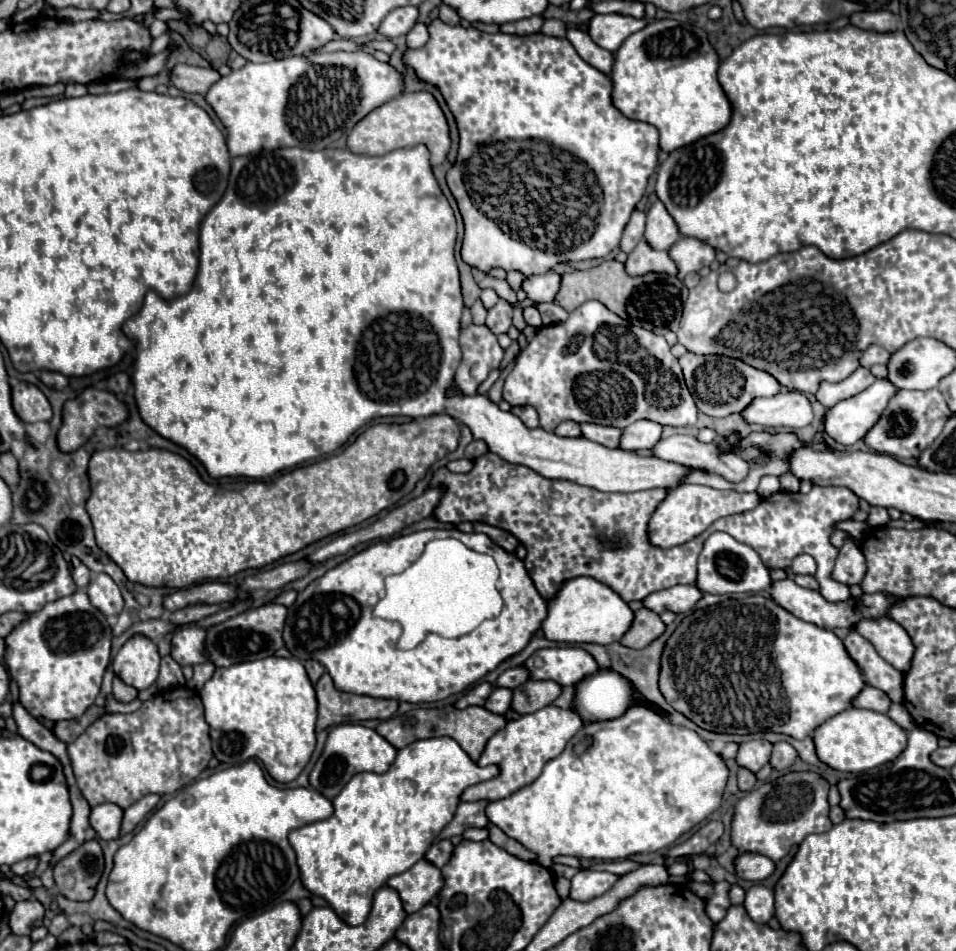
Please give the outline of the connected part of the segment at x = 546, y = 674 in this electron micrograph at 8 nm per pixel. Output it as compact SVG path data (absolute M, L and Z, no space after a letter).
M543 648L523 664L533 680L553 680L559 686L575 686L581 678L599 670L595 658L583 648Z

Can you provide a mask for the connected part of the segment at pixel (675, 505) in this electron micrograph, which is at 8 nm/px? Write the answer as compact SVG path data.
M683 484L679 488L669 490L665 500L657 506L653 512L647 534L649 542L659 548L673 548L679 544L685 544L693 540L695 536L703 534L717 518L731 516L731 514L743 514L761 502L761 496L757 492L737 492L737 490L715 490L709 486L695 486L695 484Z

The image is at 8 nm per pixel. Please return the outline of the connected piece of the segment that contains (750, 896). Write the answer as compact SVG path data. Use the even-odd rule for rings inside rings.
M755 884L747 890L745 902L743 902L747 914L753 918L757 924L767 924L767 920L775 912L775 900L773 900L773 890L761 884Z

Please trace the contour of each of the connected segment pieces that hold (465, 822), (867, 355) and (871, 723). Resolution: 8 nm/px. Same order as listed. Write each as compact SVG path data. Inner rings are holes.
M485 800L479 802L461 802L457 806L457 812L453 816L453 820L449 822L449 826L445 826L445 830L439 834L439 838L451 838L451 836L459 836L463 834L465 828L485 828L489 824L487 816L485 816Z
M873 344L873 346L869 346L869 348L863 352L863 356L861 356L861 366L871 368L873 364L887 364L889 356L891 356L891 354L889 354L883 346Z
M849 708L825 720L813 732L813 742L815 742L817 758L827 766L841 772L863 772L879 764L893 762L907 746L907 732L901 726L897 726L887 714Z

